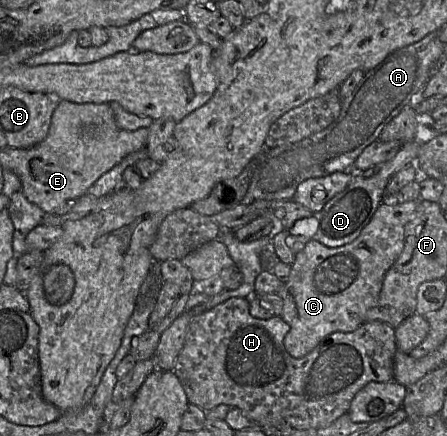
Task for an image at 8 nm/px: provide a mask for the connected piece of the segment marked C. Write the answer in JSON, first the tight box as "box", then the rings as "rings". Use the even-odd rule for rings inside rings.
{"box":[278,200,418,358],"rings":[[[386,200],[379,205],[370,222],[351,243],[328,248],[311,240],[299,252],[291,265],[288,278],[282,282],[278,294],[283,300],[281,318],[290,326],[284,337],[284,347],[294,358],[301,358],[311,352],[326,336],[334,332],[353,332],[365,322],[369,309],[376,306],[383,279],[389,268],[400,256],[404,244],[405,225],[414,215],[418,202],[395,203]]]}

